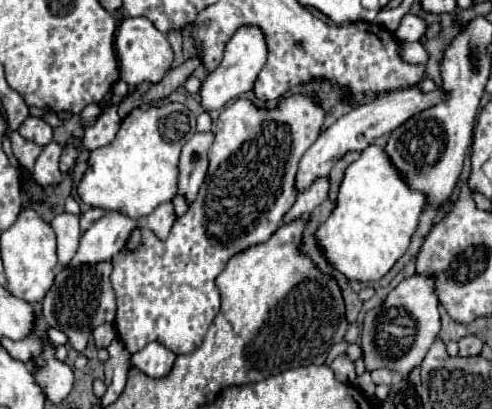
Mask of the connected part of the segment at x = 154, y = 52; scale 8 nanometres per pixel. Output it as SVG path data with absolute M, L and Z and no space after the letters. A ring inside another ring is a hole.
M125 18L115 34L115 52L119 58L121 80L131 88L141 82L159 82L163 74L169 70L173 62L173 50L163 32L155 28L155 24L147 18Z

